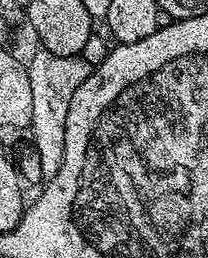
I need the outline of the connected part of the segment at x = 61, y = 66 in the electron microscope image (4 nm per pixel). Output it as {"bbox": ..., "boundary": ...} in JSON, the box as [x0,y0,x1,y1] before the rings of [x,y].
{"bbox":[28,49,92,179],"boundary":[[[39,49],[34,59],[28,62],[30,72],[30,83],[32,84],[32,120],[28,127],[28,133],[34,137],[32,146],[38,151],[40,156],[41,171],[43,179],[50,179],[56,176],[56,172],[62,163],[64,156],[64,128],[68,120],[68,107],[72,104],[72,96],[76,88],[90,75],[92,69],[91,63],[87,63],[82,56],[56,56],[46,49]]]}

